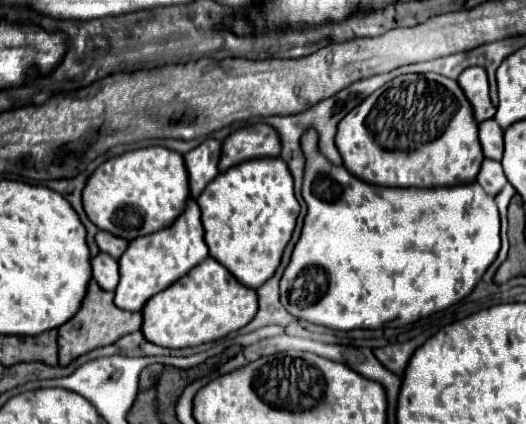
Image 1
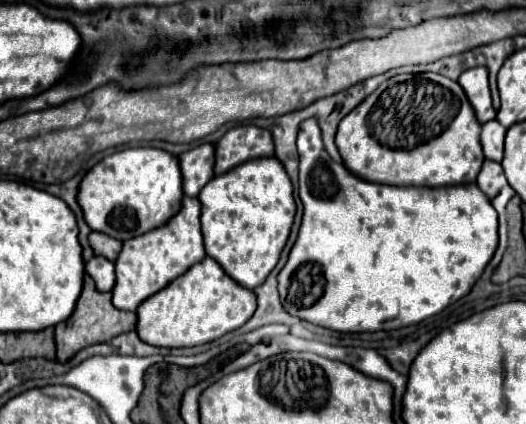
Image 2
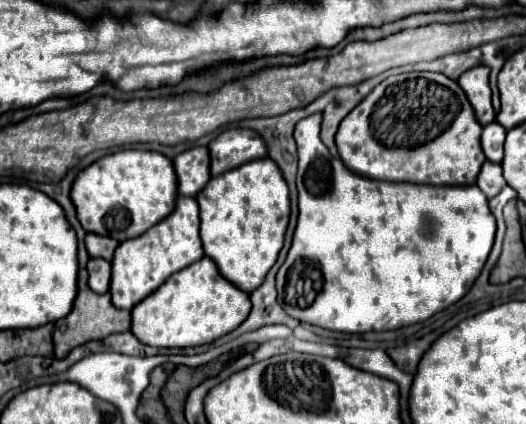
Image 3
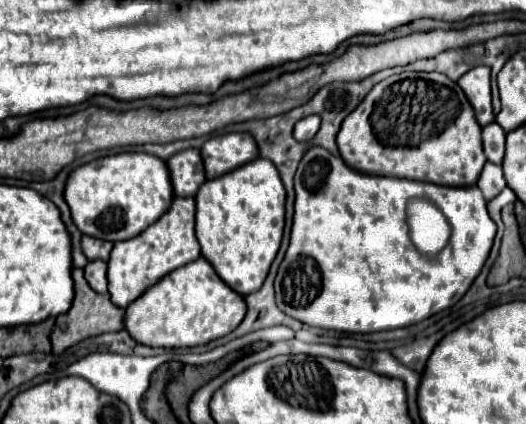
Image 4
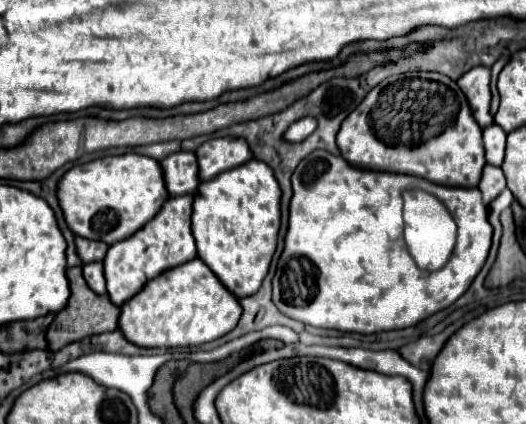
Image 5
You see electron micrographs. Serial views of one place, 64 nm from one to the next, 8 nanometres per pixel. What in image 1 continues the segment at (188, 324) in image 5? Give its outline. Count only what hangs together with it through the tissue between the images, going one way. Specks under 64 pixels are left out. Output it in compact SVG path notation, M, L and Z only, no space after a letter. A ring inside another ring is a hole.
M206 258L194 266L186 276L176 280L164 292L152 296L142 308L144 338L164 348L200 346L224 338L226 334L242 328L256 314L256 292L236 282L228 270L214 258Z

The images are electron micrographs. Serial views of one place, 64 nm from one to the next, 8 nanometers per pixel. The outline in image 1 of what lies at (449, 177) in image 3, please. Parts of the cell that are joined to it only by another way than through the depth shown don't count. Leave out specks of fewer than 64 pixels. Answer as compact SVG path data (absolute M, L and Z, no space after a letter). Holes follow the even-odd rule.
M404 74L372 92L338 124L336 146L348 172L378 186L468 184L484 160L468 98L458 82L440 74Z

